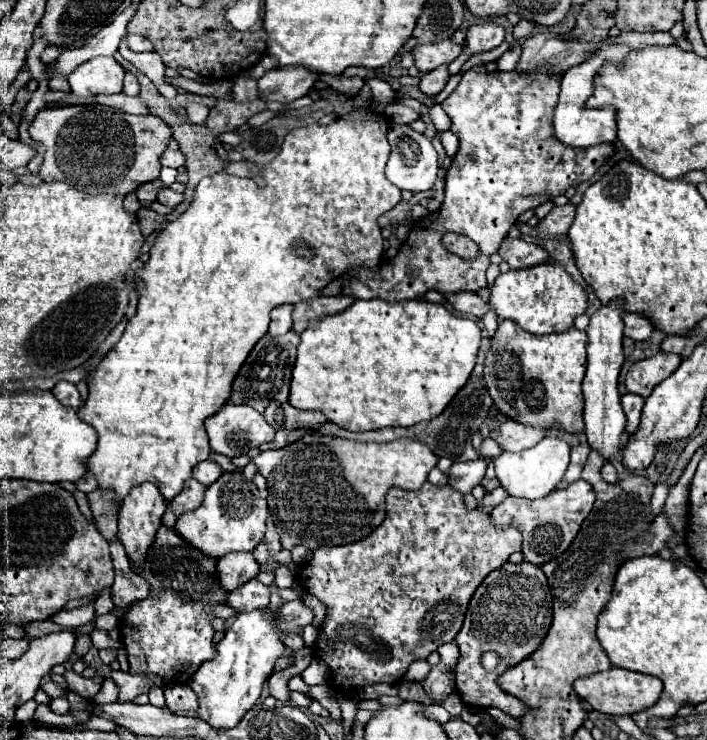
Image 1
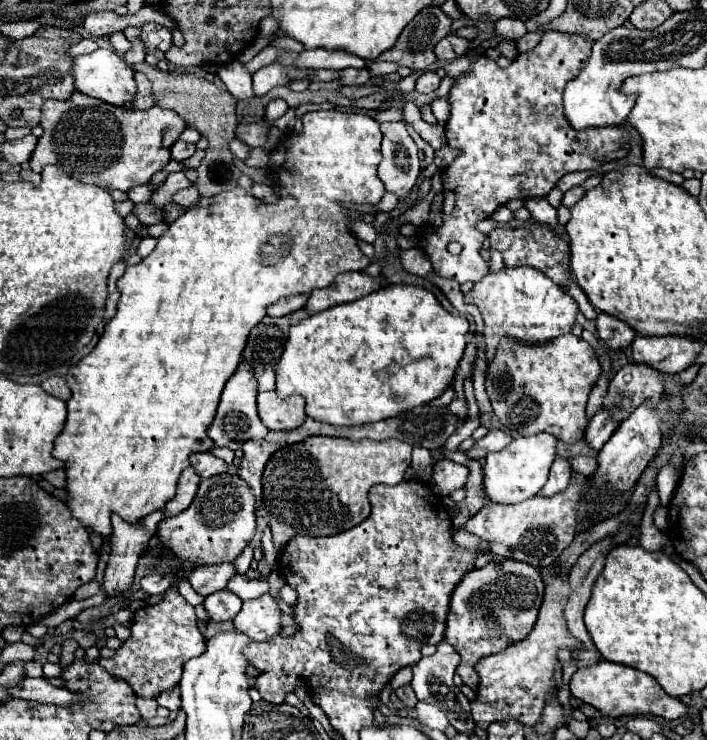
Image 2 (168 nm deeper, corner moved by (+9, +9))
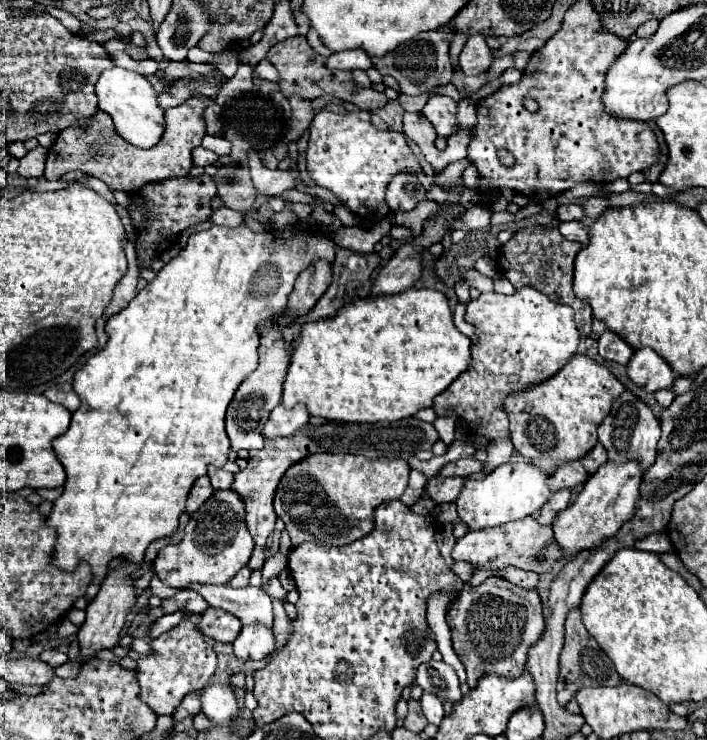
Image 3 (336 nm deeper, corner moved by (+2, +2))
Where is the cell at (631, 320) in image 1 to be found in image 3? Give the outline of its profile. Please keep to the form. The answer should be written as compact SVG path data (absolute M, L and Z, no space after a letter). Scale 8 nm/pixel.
M604 331L598 339L598 353L600 353L602 359L608 359L608 361L614 361L614 363L620 363L620 365L628 365L634 351L616 333Z

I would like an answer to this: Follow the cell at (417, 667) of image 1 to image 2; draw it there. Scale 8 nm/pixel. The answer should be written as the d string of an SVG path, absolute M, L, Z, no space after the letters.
M407 666L407 668L401 668L401 670L391 678L391 686L393 686L393 688L399 688L399 686L403 686L403 684L409 684L411 678L413 678L413 670L411 670L409 666Z

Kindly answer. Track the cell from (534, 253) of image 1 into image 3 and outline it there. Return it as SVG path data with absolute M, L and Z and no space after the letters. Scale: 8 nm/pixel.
M528 227L516 233L508 243L504 243L498 249L498 267L504 271L506 279L516 287L522 289L524 285L532 285L534 289L540 289L544 295L552 297L552 301L568 305L576 313L576 325L580 333L590 335L592 333L592 307L578 299L572 291L572 279L574 279L574 257L582 245L576 241L568 241L560 235L558 229L542 229L542 227Z

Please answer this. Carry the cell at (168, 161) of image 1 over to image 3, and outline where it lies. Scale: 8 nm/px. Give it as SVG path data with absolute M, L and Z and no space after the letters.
M196 147L192 151L192 157L194 157L194 165L202 165L202 167L204 165L212 165L212 163L218 161L218 155L208 151L208 149L204 149L204 147Z

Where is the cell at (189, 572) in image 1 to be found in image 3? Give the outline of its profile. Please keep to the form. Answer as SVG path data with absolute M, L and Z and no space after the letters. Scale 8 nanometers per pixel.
M184 619L178 627L154 639L152 649L154 649L154 655L146 655L138 661L136 675L140 683L140 699L156 715L174 715L182 699L192 691L200 691L208 683L208 679L214 675L218 665L216 653L188 619Z

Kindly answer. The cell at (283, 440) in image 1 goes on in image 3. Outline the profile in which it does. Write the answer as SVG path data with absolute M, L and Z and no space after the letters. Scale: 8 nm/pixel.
M312 417L306 429L302 429L300 433L294 433L292 437L266 439L260 451L250 451L248 467L246 467L246 483L240 485L240 473L236 473L236 479L232 485L232 491L236 491L244 499L246 525L248 525L248 531L252 531L252 539L254 539L254 553L248 561L250 571L262 569L264 565L266 539L274 531L274 523L276 523L276 513L272 507L274 493L280 483L280 477L290 465L314 453L352 453L352 455L364 455L368 459L382 459L382 457L408 459L418 449L432 449L432 445L438 439L440 437L430 423L418 421L414 417L396 421L396 423L386 423L386 421L382 423L338 423L338 421Z

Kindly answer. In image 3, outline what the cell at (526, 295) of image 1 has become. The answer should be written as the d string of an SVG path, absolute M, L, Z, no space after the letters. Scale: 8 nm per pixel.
M522 287L510 297L494 291L482 293L468 303L464 319L474 325L478 337L472 343L472 363L434 399L432 409L438 417L452 411L458 419L466 419L472 435L490 441L510 437L508 413L504 411L506 397L512 391L524 391L540 381L548 381L574 357L580 341L574 313L568 305L558 305L532 287Z

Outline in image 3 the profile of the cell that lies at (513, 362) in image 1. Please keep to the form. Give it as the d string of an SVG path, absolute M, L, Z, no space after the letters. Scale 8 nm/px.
M574 355L552 379L522 393L512 393L506 399L516 451L528 459L550 459L556 463L582 459L598 443L596 429L610 413L614 397L620 397L622 391L624 385L606 367L586 355Z

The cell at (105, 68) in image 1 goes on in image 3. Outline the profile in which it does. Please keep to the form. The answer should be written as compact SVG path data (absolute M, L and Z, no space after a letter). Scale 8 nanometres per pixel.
M122 67L108 69L100 75L96 83L96 95L98 95L98 107L112 117L116 133L120 133L120 137L126 137L130 145L136 145L140 149L150 149L160 141L164 133L164 109L158 105L156 99L158 93L154 91L154 87L148 83L146 77Z

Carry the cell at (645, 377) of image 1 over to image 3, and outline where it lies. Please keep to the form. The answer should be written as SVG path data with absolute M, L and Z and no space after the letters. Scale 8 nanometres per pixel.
M624 391L612 405L610 415L602 421L598 427L598 441L604 445L608 453L608 461L632 461L640 459L640 465L644 465L644 473L656 459L656 443L660 439L660 421L652 413L648 405L644 405L640 399L636 399L632 393Z

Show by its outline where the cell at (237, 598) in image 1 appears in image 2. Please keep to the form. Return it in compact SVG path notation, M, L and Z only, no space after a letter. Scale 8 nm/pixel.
M219 590L213 596L205 598L205 610L209 612L211 620L215 622L223 622L223 620L233 620L235 614L241 610L241 598L237 598L237 594L233 594L231 590Z

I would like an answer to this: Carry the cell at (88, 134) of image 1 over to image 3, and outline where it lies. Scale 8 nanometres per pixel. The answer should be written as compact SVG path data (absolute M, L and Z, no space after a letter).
M190 97L182 105L168 109L166 131L160 143L152 149L138 149L126 143L114 131L112 117L108 113L98 111L98 115L92 119L88 129L68 127L58 135L56 143L50 147L48 153L44 177L48 181L58 181L62 175L70 171L82 171L84 175L102 179L112 189L130 191L130 189L140 189L140 185L146 185L148 181L164 181L164 179L188 175L192 169L192 149L198 147L206 135L204 109L206 109L206 101L198 97Z

